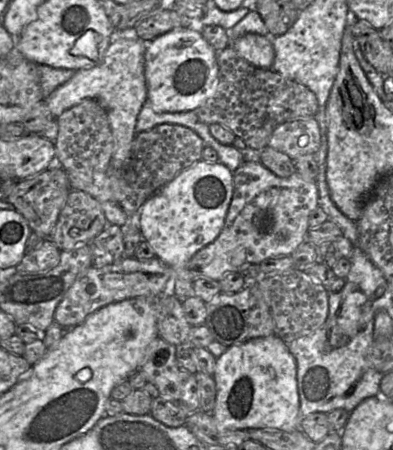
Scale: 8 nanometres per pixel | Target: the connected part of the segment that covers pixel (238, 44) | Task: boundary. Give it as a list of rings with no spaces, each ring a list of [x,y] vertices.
[[[248,33],[232,39],[230,46],[241,58],[253,66],[263,69],[272,67],[275,52],[269,33],[267,36]]]

